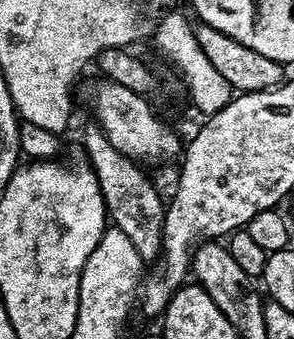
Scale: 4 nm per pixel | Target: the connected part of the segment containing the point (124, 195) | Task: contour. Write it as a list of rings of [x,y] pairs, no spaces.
[[[91,124],[82,134],[82,146],[86,149],[85,161],[93,170],[100,184],[102,198],[106,202],[106,216],[113,229],[124,232],[128,240],[142,257],[143,263],[157,259],[162,253],[162,225],[167,207],[164,198],[158,195],[156,187],[142,170],[143,167],[132,158],[126,158],[109,143],[108,136],[97,125]]]

